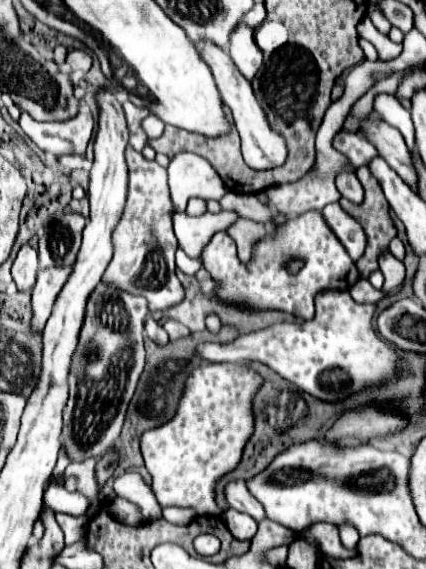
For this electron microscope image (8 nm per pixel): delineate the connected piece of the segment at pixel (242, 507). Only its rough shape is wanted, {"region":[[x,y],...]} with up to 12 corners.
{"region":[[244,481],[224,489],[232,509],[248,513],[256,521],[266,517],[262,505],[250,495]]}

